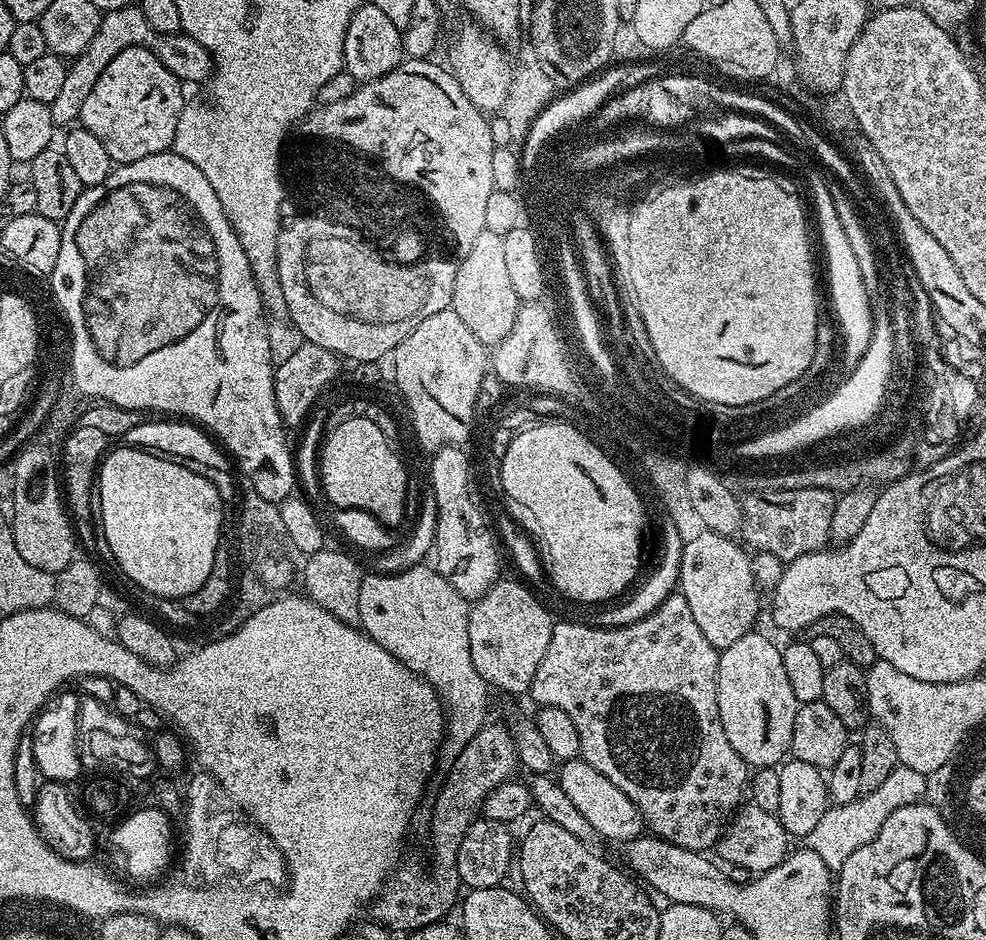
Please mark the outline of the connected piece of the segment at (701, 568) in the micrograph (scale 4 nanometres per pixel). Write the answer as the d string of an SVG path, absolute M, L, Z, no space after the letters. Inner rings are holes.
M701 530L696 538L684 541L682 550L678 591L690 605L698 630L706 634L706 642L718 650L731 646L738 638L753 631L757 627L756 615L760 612L761 593L756 575L752 573L752 561L749 553L736 542L733 537Z

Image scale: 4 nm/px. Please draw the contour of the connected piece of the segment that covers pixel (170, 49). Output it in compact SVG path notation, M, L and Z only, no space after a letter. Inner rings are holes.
M139 6L110 10L101 15L98 34L94 34L90 46L86 46L86 50L74 57L68 64L68 73L62 90L59 92L58 98L54 98L54 102L48 105L53 125L75 125L80 119L82 102L86 102L90 90L94 90L94 85L98 83L102 70L106 70L106 66L110 66L110 61L118 58L118 54L122 54L122 50L131 48L145 48L153 52L162 62L162 66L166 66L166 70L170 70L170 74L174 74L185 85L200 84L203 80L205 83L214 71L211 52L208 52L198 42L194 42L194 38L154 30L154 26L150 26L150 22L146 22L146 14L142 14Z

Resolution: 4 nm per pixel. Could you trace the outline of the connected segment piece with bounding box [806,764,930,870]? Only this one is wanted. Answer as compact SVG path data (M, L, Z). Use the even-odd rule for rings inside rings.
M900 764L874 790L845 804L832 804L828 807L826 814L822 814L818 821L818 826L814 826L814 830L810 830L806 837L806 847L818 854L818 858L822 858L828 868L838 870L842 862L846 862L846 858L850 858L850 854L858 850L858 846L866 846L866 842L876 837L878 830L882 830L886 818L890 818L894 810L921 803L928 795L929 785L929 777L918 774L918 770L910 770L910 766Z

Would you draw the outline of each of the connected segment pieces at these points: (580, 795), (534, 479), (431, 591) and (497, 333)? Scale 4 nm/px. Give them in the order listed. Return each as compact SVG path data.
M583 758L565 760L559 768L558 779L562 790L585 816L586 822L594 826L597 837L627 842L635 840L645 831L646 825L640 817L640 811L632 805L630 798L626 798L626 794L622 794L622 790L618 790L618 786L614 786L614 782L610 782L610 778L606 778L606 774L598 774L598 770L594 770L594 766L590 766Z
M554 418L548 428L536 422L518 432L508 444L508 449L499 457L500 484L514 503L521 504L532 515L544 539L544 548L548 551L548 568L552 571L552 580L557 590L568 592L569 601L599 605L601 602L615 601L620 596L619 592L627 593L633 587L632 579L640 568L644 504L635 486L616 465L617 461L613 457L604 459L604 454L596 452L592 444L584 444L581 436L576 436L572 429L570 423Z
M421 563L402 572L384 575L370 572L365 575L359 587L359 625L372 640L378 642L388 653L394 654L407 668L419 674L441 698L446 711L445 738L441 741L437 752L432 777L429 780L431 789L439 789L454 761L464 751L471 738L474 738L482 725L487 723L488 695L490 689L485 680L474 669L470 657L469 640L469 601L458 594L435 567Z
M484 228L482 234L470 246L466 258L456 266L452 308L462 318L462 323L470 329L470 334L486 346L495 346L510 334L514 318L520 313L521 298L510 282L510 269L506 267L506 246L504 238L494 234L494 230Z

